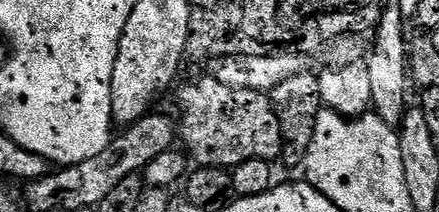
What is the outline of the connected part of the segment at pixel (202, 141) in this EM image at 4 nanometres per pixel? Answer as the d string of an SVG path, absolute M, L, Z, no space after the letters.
M209 76L183 87L177 94L177 102L181 105L179 138L185 141L184 149L197 166L232 168L243 164L243 160L272 163L280 159L279 120L268 93L231 88L217 77Z

